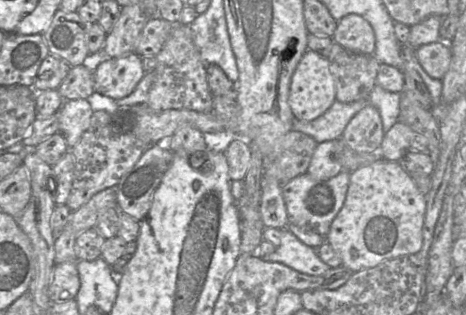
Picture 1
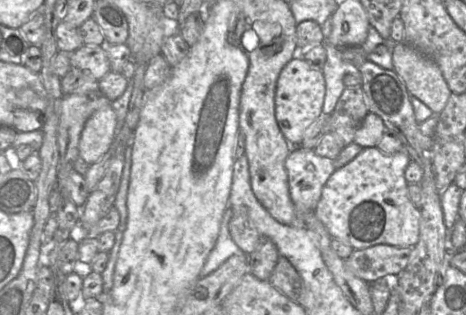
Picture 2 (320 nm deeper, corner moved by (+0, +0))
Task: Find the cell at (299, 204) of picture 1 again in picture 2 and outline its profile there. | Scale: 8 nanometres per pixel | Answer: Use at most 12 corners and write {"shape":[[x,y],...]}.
{"shape":[[292,147],[285,168],[296,213],[304,226],[335,160]]}

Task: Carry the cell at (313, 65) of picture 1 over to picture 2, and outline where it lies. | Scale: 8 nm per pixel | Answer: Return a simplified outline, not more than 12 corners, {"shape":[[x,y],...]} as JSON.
{"shape":[[299,53],[282,69],[275,115],[292,147],[321,115],[322,69]]}

